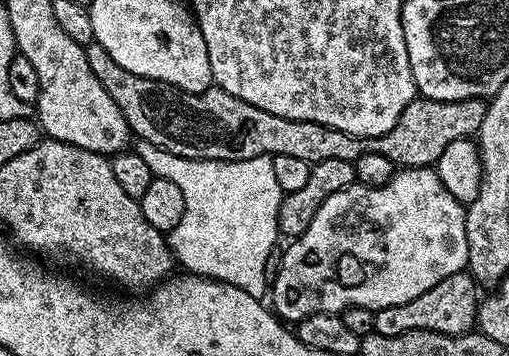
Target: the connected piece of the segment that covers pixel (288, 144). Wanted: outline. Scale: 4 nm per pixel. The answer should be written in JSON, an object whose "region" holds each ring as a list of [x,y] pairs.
{"region":[[[96,42],[86,47],[85,53],[95,78],[99,78],[103,90],[111,94],[115,106],[123,112],[123,118],[127,118],[132,135],[137,140],[145,140],[171,154],[192,160],[246,160],[287,154],[312,166],[330,158],[353,162],[360,156],[371,155],[391,158],[398,169],[428,168],[436,165],[451,142],[476,137],[486,106],[485,100],[439,102],[414,98],[387,134],[358,138],[319,122],[267,114],[267,110],[259,110],[259,106],[251,106],[216,86],[209,87],[206,92],[180,92],[154,80],[139,78],[123,70],[123,66],[119,66],[119,62],[115,62],[115,58]]]}

